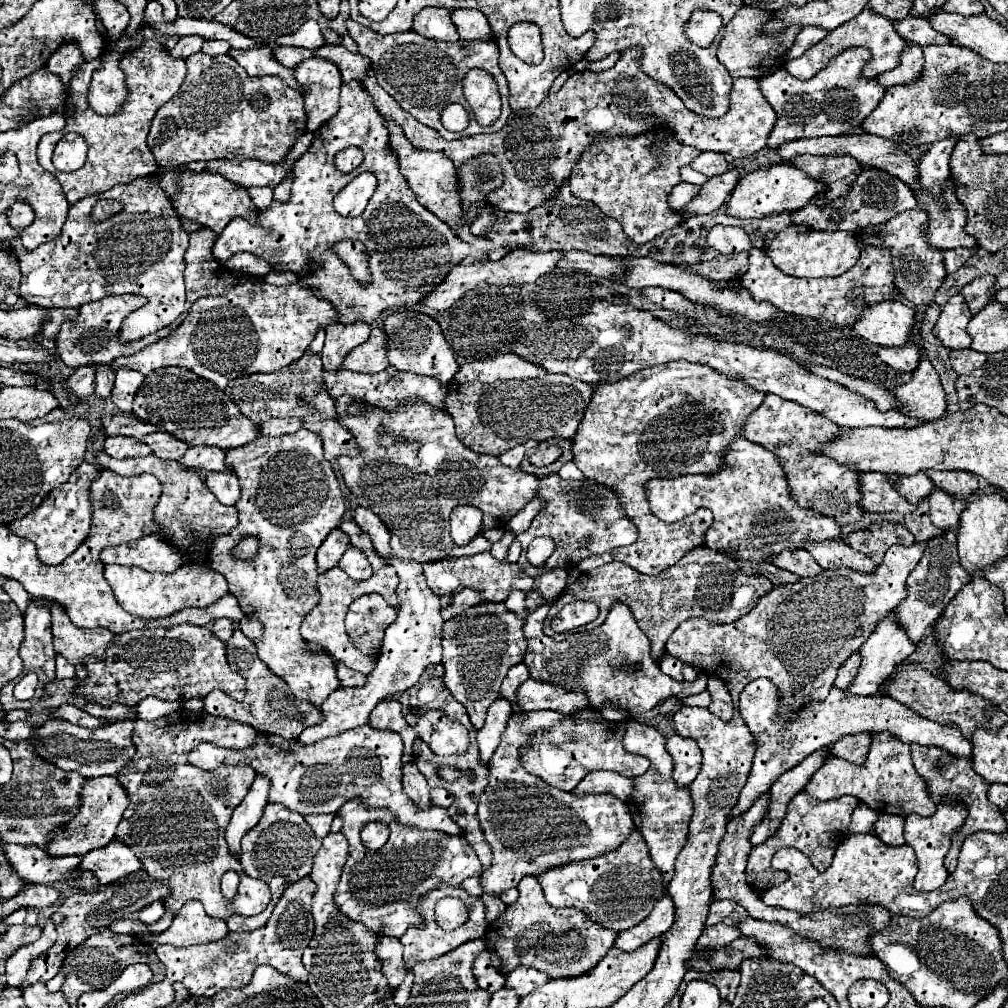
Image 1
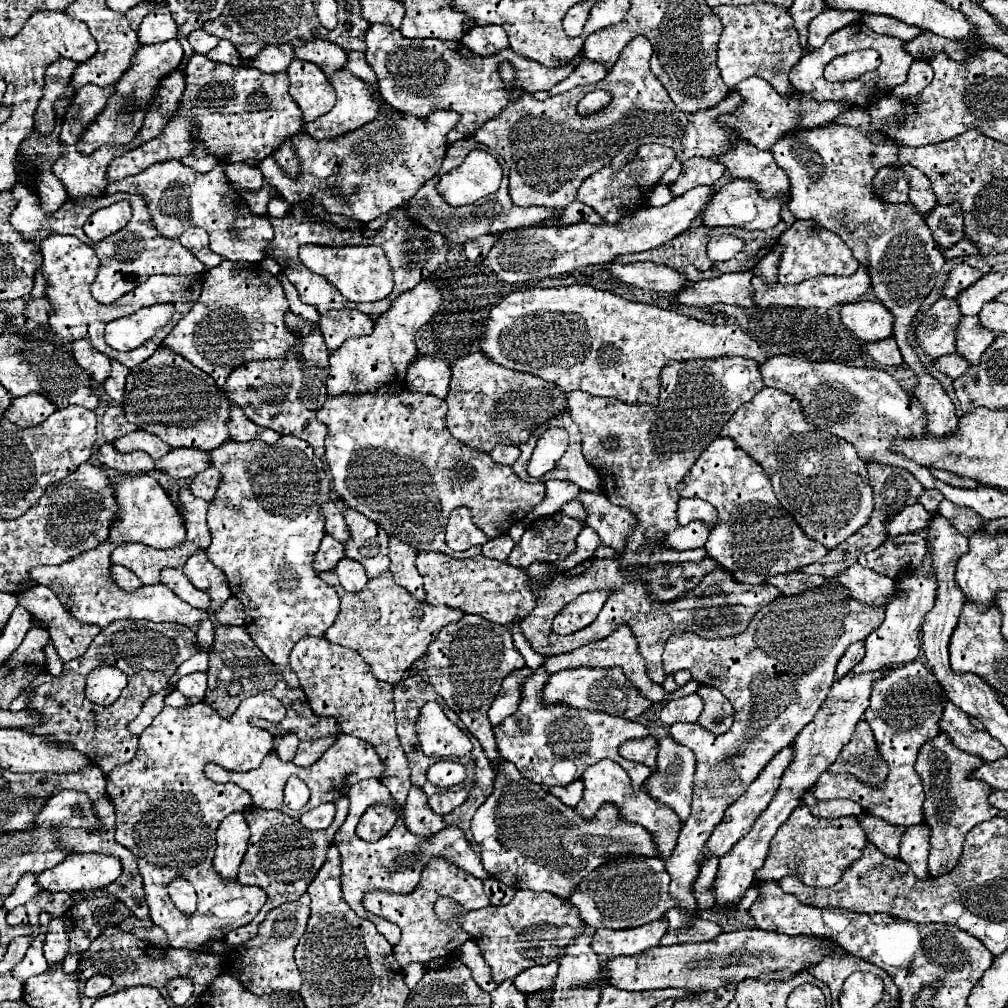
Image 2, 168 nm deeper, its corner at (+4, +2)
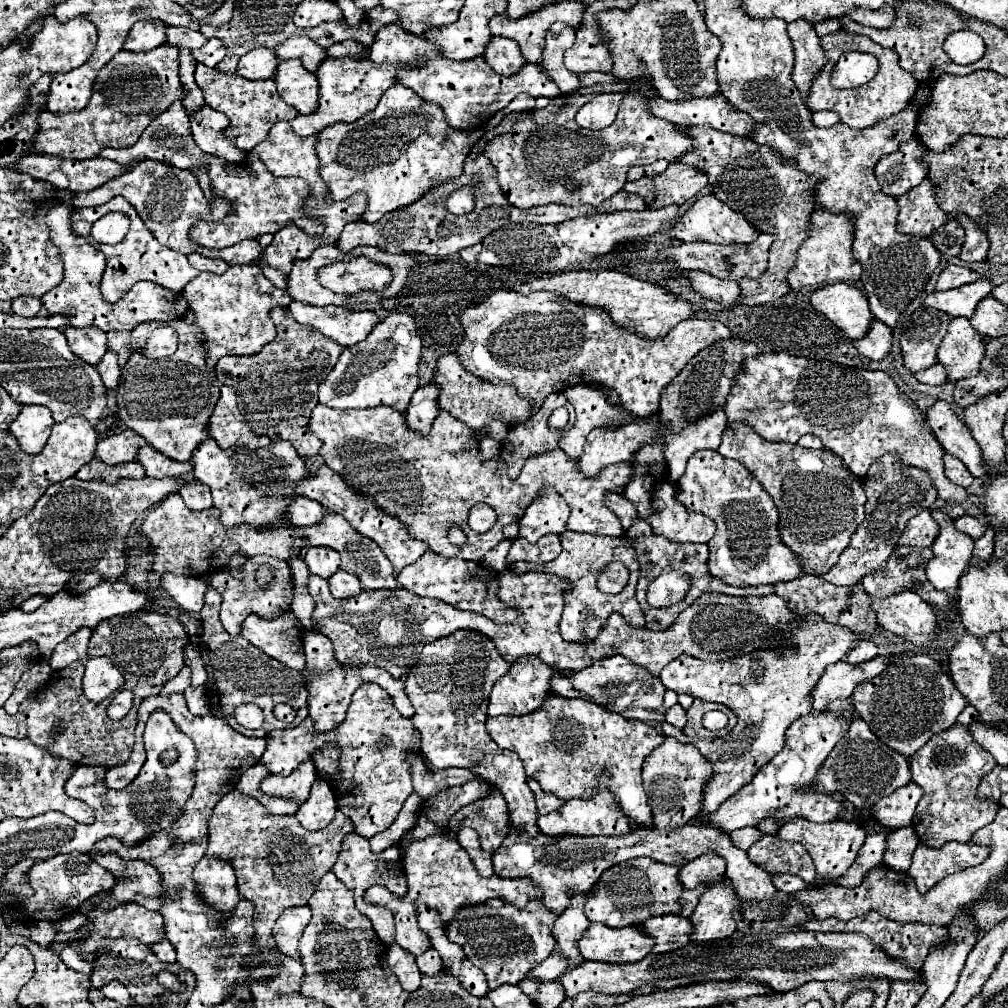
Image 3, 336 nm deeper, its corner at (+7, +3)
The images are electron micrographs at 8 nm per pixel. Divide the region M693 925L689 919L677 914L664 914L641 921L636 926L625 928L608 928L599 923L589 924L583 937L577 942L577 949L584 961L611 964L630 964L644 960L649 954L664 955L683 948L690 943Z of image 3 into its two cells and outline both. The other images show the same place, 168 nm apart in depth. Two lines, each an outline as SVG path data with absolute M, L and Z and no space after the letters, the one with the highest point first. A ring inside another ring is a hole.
M664 914L641 921L636 924L636 928L653 939L650 954L664 955L690 943L689 936L693 925L689 919L677 914Z
M592 923L576 946L584 961L630 964L644 960L651 953L653 943L636 926L614 929Z

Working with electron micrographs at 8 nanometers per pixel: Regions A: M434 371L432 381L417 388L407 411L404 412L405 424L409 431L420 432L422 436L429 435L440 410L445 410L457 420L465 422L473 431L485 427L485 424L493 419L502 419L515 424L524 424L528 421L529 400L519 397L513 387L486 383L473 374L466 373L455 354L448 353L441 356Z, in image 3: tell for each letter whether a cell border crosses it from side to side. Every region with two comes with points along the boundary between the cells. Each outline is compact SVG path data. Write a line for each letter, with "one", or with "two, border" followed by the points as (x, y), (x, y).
A: two, border (431, 381), (437, 386), (436, 403), (440, 409)

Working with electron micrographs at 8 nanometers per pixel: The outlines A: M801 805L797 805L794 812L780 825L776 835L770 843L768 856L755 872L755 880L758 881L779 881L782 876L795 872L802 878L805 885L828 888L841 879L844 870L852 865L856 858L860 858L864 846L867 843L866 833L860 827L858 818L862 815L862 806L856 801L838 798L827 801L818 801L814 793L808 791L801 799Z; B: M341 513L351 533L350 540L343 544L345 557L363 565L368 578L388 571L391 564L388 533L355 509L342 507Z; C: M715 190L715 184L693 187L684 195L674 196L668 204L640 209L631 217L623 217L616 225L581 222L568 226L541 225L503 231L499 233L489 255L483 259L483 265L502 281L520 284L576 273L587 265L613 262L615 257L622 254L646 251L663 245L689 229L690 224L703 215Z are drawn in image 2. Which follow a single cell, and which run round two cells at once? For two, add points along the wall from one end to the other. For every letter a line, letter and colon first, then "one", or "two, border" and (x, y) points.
A: two, border (802, 803), (816, 816), (832, 818), (853, 815), (856, 817)
B: one
C: one

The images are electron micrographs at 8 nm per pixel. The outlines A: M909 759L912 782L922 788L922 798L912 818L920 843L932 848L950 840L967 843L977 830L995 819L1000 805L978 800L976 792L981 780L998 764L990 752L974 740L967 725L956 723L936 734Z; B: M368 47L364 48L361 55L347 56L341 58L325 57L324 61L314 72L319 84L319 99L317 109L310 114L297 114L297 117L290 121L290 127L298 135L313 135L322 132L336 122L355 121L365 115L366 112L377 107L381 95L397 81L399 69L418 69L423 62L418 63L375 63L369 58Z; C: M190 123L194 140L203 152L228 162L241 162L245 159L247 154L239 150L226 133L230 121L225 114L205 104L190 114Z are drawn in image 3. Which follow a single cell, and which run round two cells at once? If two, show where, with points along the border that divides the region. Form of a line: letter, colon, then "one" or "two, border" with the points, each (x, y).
A: one
B: one
C: one

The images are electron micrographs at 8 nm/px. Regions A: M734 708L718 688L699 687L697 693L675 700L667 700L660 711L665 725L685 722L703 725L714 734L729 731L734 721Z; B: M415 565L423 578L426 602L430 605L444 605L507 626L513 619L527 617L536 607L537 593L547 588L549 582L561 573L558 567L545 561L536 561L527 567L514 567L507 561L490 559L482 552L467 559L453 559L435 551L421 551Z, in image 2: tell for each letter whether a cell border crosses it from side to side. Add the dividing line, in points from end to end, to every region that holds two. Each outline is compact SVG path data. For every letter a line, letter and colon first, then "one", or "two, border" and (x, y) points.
A: two, border (697, 693), (703, 701), (703, 707), (697, 716), (697, 721)
B: one

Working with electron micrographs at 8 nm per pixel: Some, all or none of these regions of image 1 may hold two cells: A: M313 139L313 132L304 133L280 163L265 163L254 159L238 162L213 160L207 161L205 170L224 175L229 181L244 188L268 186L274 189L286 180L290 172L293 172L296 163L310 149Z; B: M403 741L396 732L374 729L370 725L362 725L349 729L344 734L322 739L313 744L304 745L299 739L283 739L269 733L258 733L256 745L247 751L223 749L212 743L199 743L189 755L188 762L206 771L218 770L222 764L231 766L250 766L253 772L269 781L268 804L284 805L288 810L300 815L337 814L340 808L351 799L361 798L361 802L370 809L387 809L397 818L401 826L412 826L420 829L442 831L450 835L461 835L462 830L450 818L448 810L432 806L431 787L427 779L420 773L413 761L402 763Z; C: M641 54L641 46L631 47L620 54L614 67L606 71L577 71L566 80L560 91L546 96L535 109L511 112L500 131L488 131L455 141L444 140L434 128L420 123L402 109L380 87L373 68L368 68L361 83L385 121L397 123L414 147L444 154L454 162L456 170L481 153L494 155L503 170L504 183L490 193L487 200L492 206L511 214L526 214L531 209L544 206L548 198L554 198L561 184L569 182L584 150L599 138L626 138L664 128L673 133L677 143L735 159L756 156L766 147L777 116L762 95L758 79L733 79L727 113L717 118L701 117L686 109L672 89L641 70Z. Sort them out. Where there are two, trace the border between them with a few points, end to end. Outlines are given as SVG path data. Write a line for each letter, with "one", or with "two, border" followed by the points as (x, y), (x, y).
A: one
B: two, border (403, 764), (401, 769), (403, 792), (418, 807), (431, 806)
C: one

